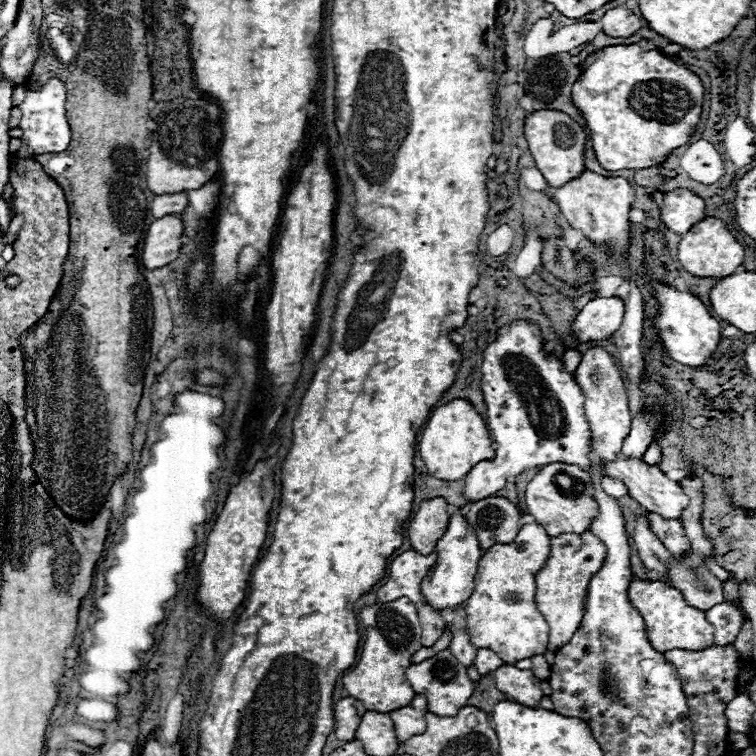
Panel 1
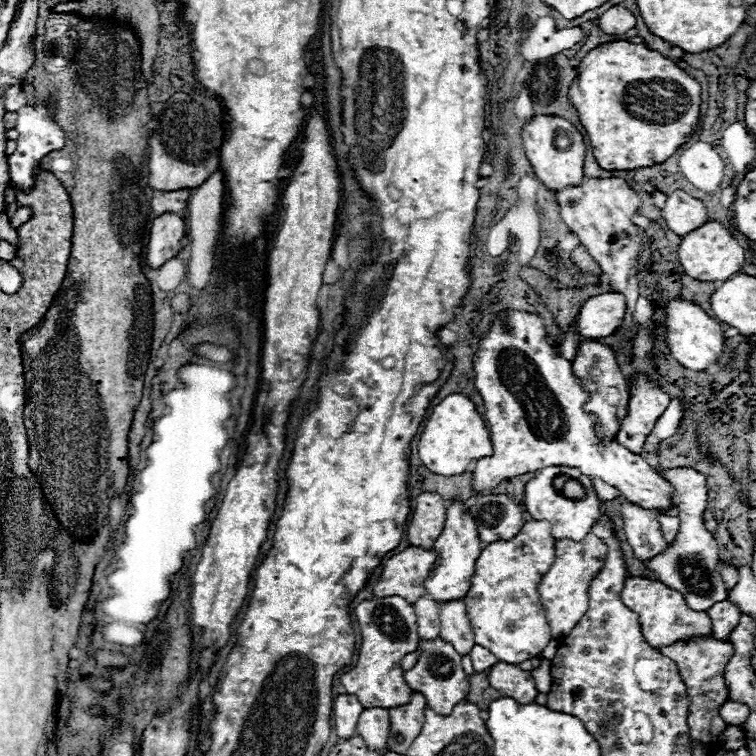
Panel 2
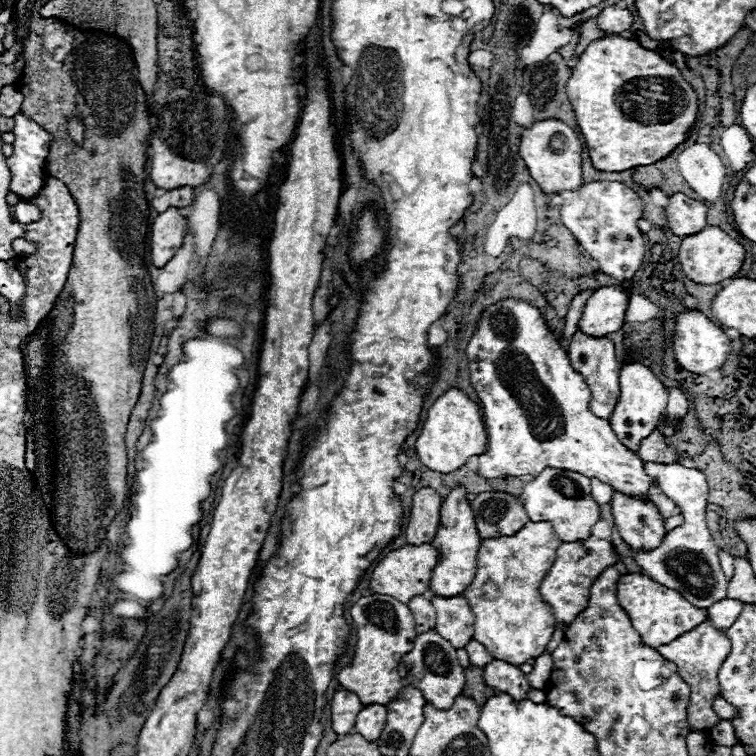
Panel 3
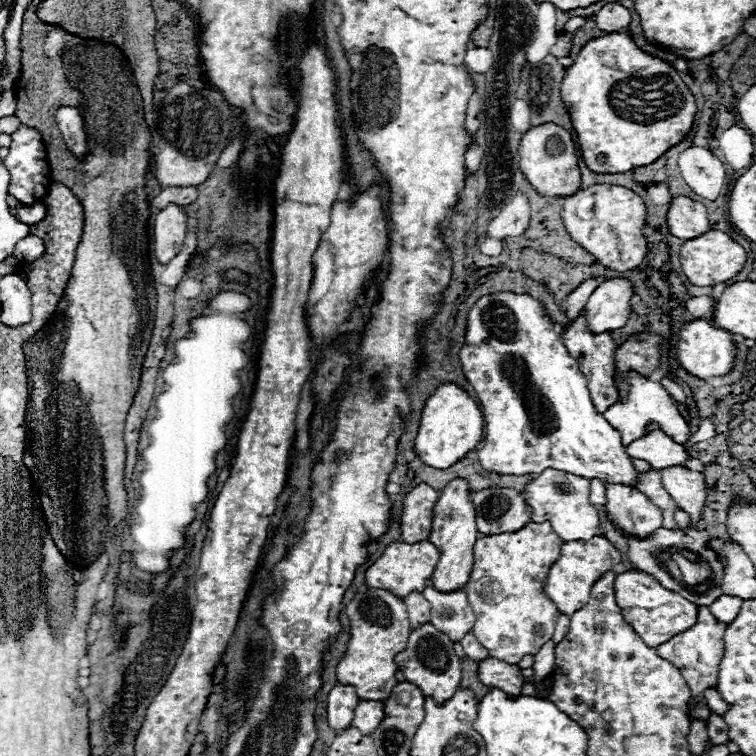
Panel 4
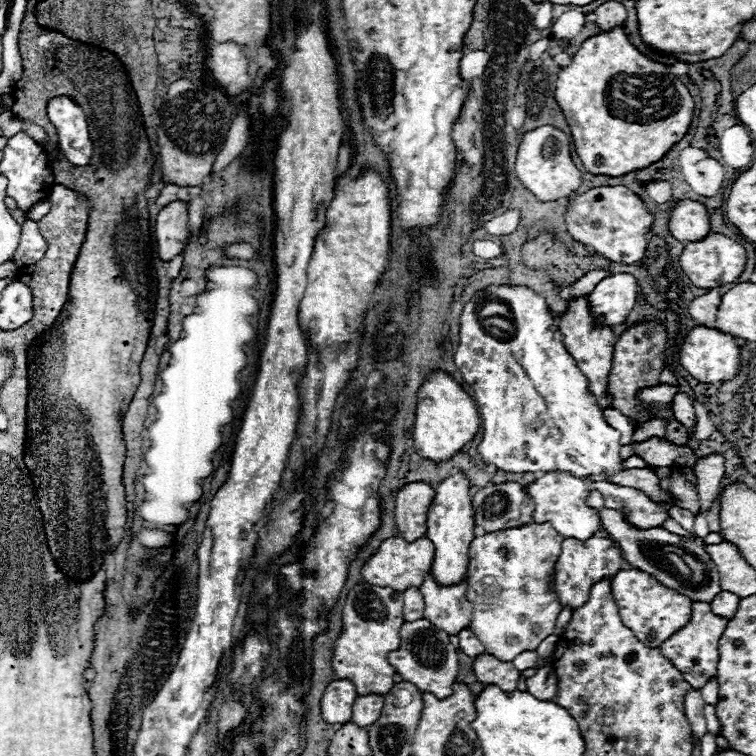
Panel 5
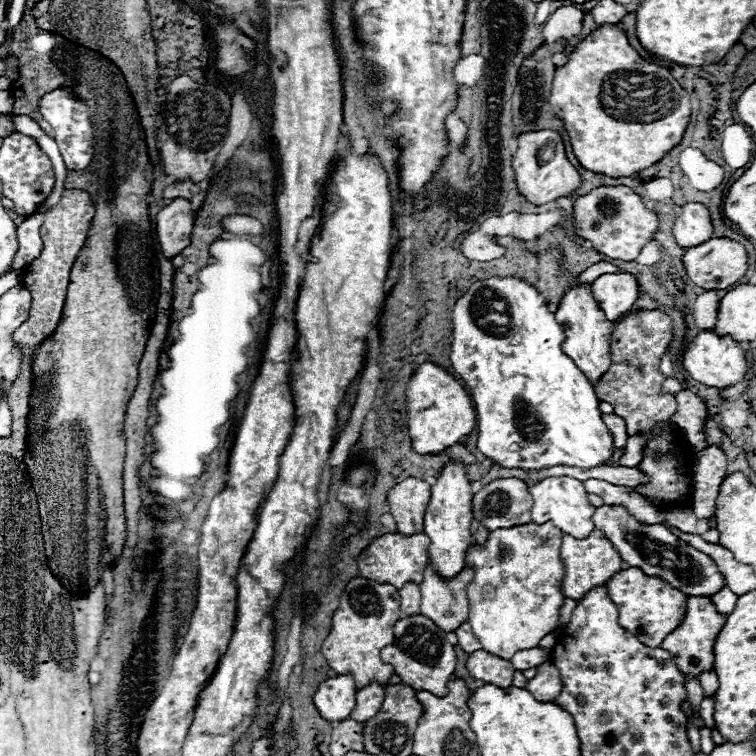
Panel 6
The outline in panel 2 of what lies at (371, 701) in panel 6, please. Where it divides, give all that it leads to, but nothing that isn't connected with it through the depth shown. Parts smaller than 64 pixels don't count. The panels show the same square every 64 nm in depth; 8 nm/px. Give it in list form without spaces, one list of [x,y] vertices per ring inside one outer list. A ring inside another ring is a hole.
[[[366,708],[356,724],[356,734],[364,738],[366,746],[372,750],[386,748],[390,730],[390,718],[386,708]]]

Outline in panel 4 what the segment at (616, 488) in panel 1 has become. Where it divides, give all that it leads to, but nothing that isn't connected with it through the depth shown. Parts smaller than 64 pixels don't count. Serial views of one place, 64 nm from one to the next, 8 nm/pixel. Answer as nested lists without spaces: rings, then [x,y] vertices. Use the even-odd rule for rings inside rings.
[[[592,484],[590,488],[590,504],[594,506],[604,506],[606,504],[606,492],[602,484]]]

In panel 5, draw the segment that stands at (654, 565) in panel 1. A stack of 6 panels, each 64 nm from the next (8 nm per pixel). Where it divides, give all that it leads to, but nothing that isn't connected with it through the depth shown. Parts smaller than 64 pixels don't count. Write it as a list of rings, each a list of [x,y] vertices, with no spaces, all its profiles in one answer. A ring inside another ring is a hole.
[[[606,480],[592,482],[592,488],[598,490],[604,498],[606,508],[622,510],[630,524],[638,528],[654,528],[662,526],[666,520],[666,510],[652,502],[644,492],[628,486],[618,486]]]

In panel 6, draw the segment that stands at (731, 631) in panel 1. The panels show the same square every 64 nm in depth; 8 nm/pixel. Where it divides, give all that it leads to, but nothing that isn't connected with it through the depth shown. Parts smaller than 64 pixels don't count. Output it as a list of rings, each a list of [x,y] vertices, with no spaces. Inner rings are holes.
[[[724,586],[722,590],[718,590],[718,592],[712,596],[712,602],[714,602],[714,606],[716,606],[716,610],[718,610],[720,614],[728,614],[728,612],[732,612],[732,608],[736,606],[736,594],[734,594],[728,586]]]

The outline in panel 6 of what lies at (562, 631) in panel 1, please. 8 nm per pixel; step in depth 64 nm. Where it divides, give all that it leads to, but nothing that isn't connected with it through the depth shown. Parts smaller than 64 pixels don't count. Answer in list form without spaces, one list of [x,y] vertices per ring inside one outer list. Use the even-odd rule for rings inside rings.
[[[564,534],[560,552],[562,552],[564,566],[566,566],[566,574],[562,580],[562,592],[566,598],[572,598],[572,600],[580,600],[592,588],[606,584],[622,568],[622,558],[618,550],[606,538],[588,536],[584,540],[578,540],[574,536]]]

